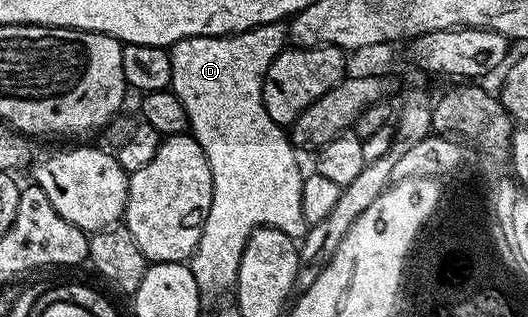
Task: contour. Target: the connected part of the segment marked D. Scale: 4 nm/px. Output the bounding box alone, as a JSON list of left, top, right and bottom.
[171,23,307,297]

